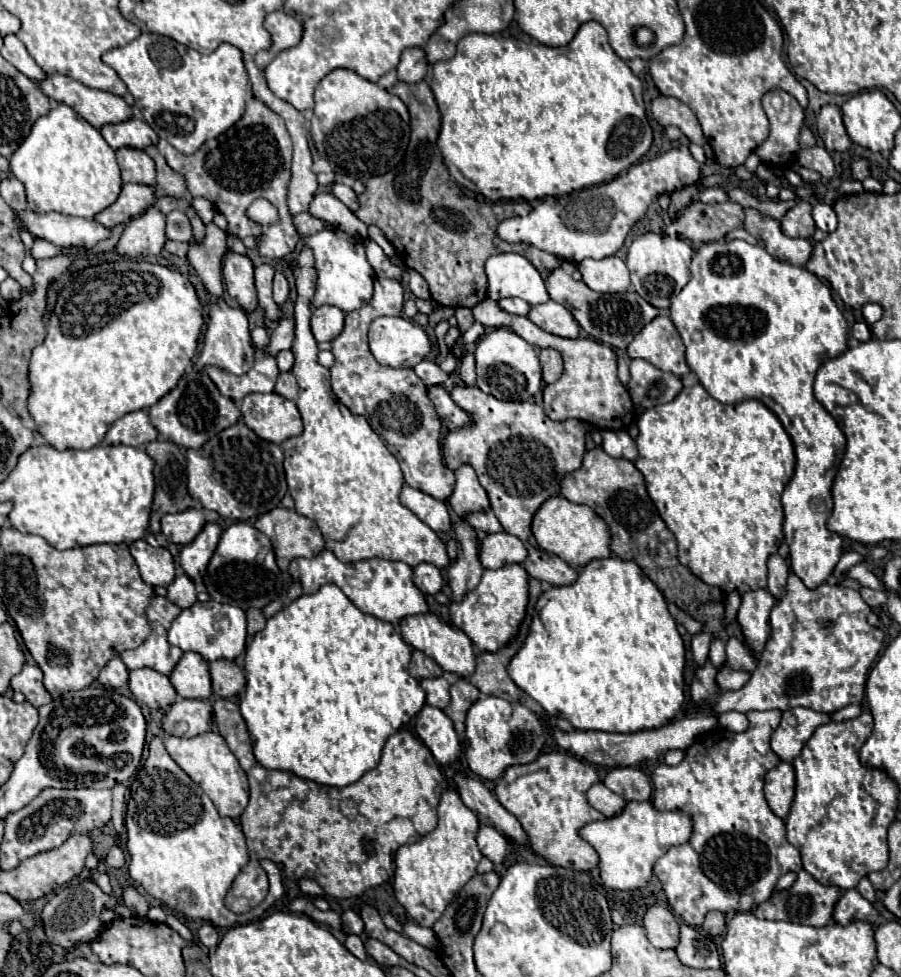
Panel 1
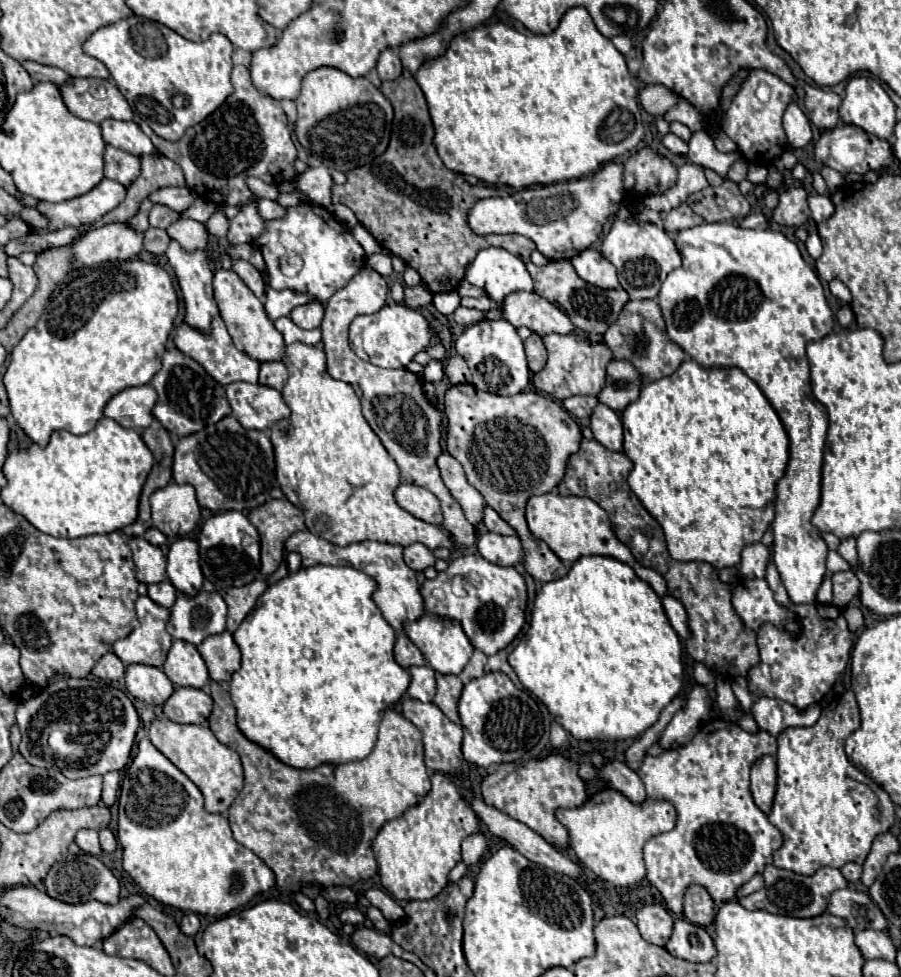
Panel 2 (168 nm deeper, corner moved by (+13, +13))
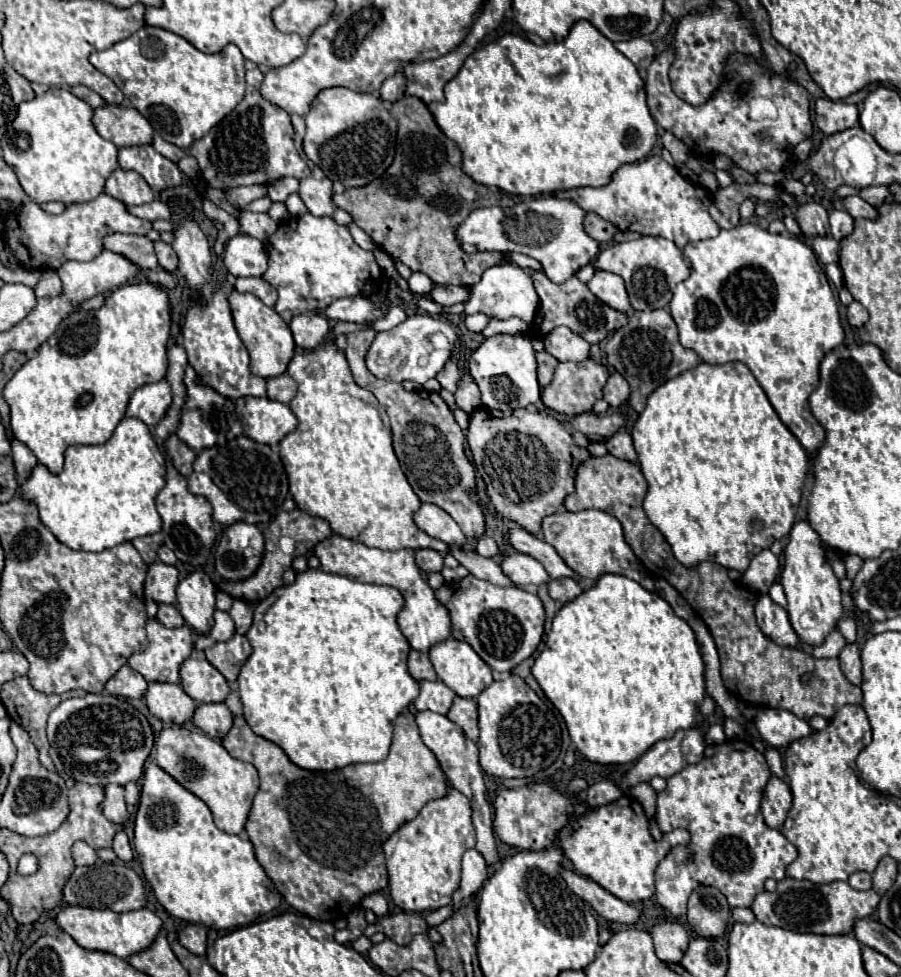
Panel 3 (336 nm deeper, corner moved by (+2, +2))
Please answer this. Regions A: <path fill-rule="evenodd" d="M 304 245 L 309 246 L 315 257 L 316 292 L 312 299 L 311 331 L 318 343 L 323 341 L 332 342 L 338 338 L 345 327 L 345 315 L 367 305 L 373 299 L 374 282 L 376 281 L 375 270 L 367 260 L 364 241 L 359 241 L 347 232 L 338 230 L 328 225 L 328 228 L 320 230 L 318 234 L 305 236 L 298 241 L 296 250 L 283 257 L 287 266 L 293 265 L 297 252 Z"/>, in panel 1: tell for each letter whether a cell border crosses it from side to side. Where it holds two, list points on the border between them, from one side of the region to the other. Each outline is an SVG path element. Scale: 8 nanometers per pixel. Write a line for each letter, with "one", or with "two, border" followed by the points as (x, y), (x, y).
A: two, border (314, 307), (316, 305), (330, 304), (336, 305), (346, 312)

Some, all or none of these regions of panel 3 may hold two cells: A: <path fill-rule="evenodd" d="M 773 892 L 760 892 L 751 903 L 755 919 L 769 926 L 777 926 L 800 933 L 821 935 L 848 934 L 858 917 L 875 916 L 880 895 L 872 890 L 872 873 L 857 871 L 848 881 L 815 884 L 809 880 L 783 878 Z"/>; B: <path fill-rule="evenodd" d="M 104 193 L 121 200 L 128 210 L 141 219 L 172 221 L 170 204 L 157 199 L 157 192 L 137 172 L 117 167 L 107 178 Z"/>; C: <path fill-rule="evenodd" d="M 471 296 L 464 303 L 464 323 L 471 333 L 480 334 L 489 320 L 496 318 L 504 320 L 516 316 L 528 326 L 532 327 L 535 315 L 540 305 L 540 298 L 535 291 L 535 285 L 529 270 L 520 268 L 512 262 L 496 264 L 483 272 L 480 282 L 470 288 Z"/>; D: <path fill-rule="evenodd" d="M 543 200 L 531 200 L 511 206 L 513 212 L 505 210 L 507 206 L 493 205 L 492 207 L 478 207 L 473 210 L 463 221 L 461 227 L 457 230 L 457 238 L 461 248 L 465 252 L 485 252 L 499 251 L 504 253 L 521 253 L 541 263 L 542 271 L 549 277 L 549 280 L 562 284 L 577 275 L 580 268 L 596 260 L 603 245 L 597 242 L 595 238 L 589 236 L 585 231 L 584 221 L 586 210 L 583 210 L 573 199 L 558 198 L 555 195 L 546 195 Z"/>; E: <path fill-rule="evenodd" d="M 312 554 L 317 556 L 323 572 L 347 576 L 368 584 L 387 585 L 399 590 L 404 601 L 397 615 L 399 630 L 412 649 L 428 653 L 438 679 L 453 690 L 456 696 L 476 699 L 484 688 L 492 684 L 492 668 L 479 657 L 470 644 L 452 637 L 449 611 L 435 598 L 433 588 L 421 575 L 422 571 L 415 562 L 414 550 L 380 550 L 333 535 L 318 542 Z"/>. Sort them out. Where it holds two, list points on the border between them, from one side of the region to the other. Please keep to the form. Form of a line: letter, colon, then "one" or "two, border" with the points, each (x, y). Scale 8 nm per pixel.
A: two, border (848, 881), (855, 889), (871, 889)
B: two, border (156, 199), (142, 203), (128, 207)
C: two, border (467, 315), (480, 311), (489, 319)
D: one
E: two, border (452, 637), (437, 641), (428, 652)

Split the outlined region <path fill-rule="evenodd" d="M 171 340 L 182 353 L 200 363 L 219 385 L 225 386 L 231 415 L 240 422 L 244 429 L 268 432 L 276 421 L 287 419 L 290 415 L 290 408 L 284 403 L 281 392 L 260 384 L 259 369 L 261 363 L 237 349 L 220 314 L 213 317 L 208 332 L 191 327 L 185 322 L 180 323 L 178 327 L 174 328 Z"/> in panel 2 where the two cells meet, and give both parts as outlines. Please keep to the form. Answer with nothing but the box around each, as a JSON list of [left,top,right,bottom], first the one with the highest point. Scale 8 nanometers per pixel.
[[171,314,261,385],[225,381,290,432]]

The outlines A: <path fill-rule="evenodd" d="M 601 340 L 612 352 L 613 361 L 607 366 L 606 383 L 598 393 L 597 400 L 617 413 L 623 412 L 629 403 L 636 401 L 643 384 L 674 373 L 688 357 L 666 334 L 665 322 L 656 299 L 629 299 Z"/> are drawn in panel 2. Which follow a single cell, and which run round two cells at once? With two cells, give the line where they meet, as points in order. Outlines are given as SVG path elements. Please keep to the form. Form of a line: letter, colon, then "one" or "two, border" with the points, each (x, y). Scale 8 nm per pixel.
A: two, border (613, 359), (627, 360), (637, 372), (642, 384)

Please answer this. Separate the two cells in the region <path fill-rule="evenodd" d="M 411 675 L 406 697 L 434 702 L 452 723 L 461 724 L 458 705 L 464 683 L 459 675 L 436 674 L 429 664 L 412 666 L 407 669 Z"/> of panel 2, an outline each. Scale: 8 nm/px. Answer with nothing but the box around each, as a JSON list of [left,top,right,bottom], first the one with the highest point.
[[406,664,437,703],[433,675,464,724]]

